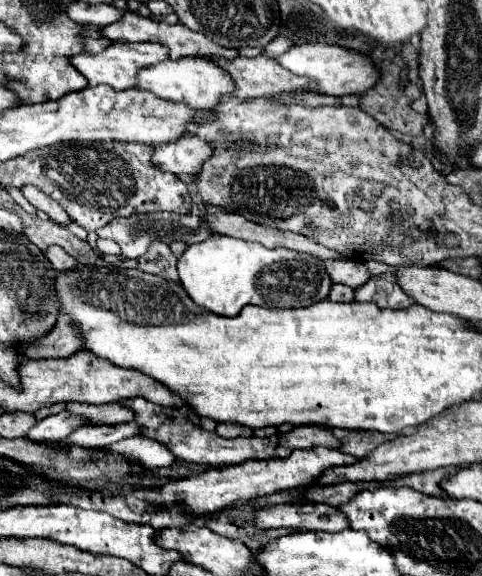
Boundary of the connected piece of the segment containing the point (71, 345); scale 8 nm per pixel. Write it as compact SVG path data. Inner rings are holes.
M60 313L54 329L36 343L20 345L18 351L24 359L46 359L46 357L68 357L82 349L76 327L72 327L72 319L68 313Z

